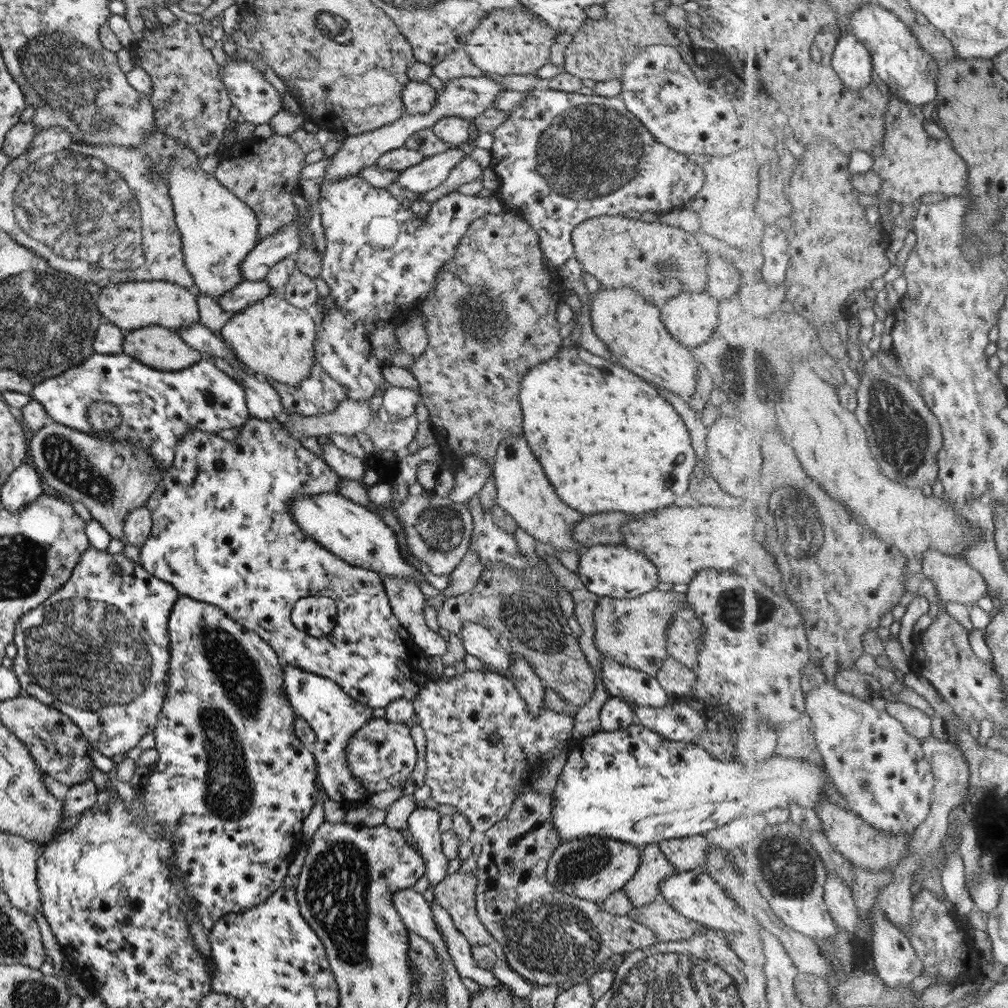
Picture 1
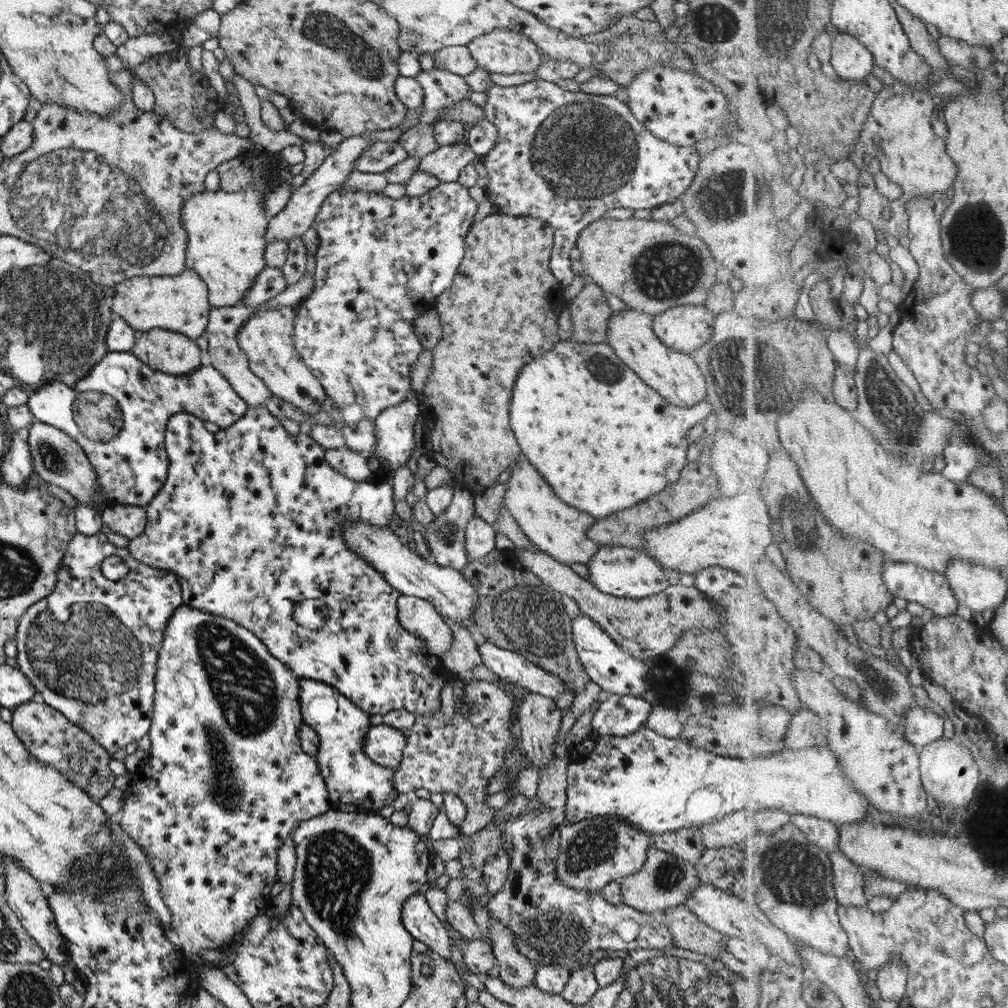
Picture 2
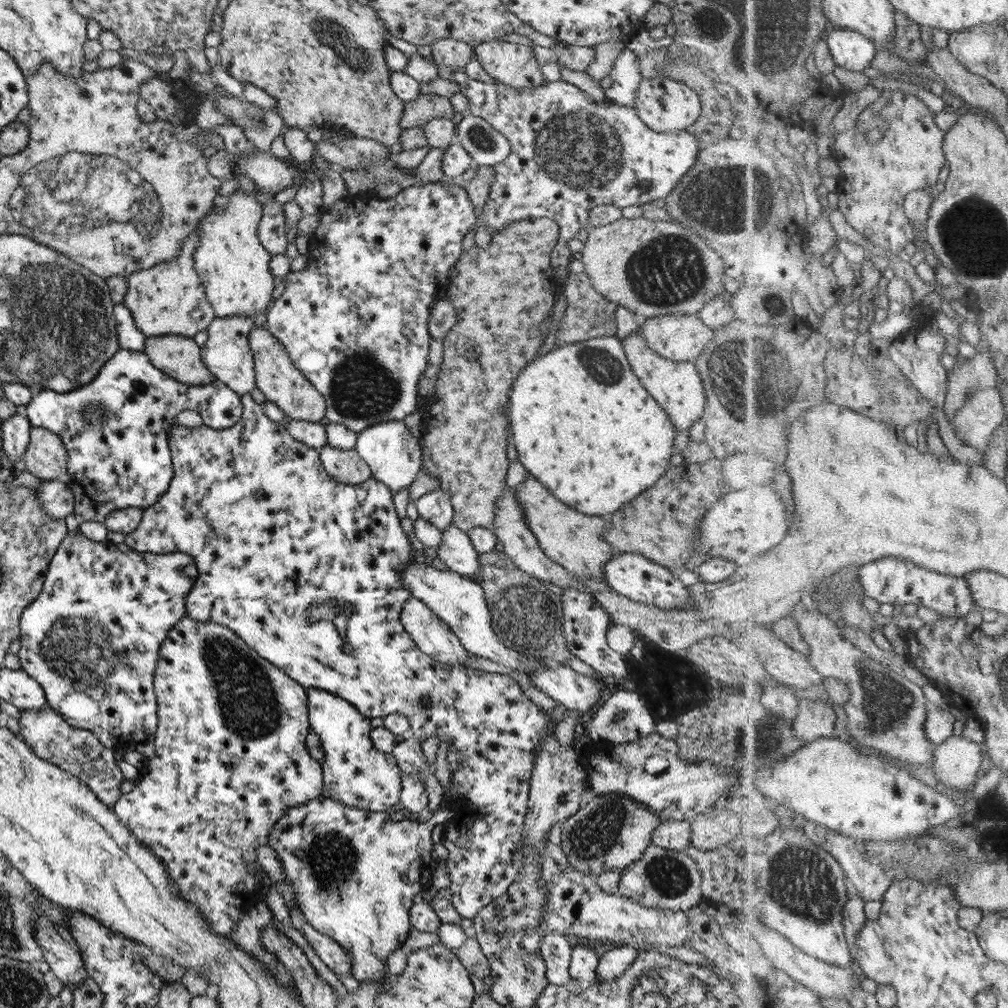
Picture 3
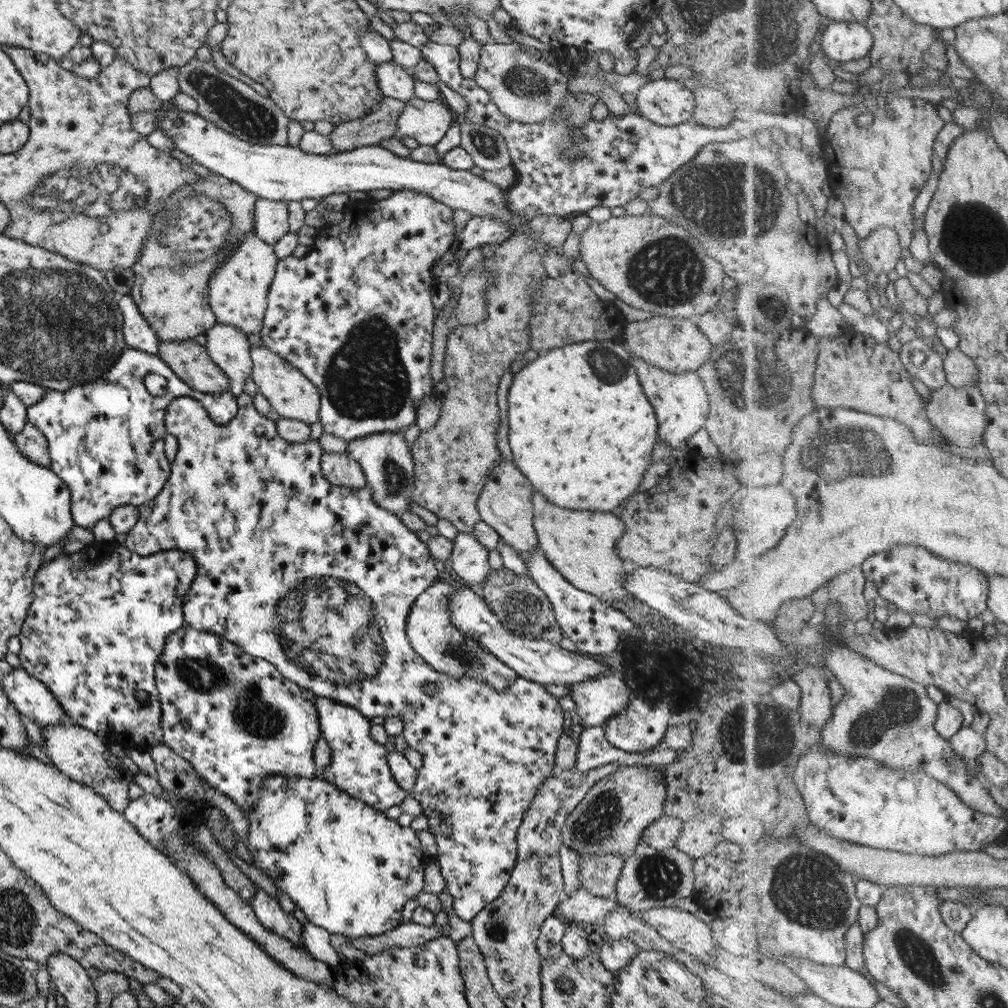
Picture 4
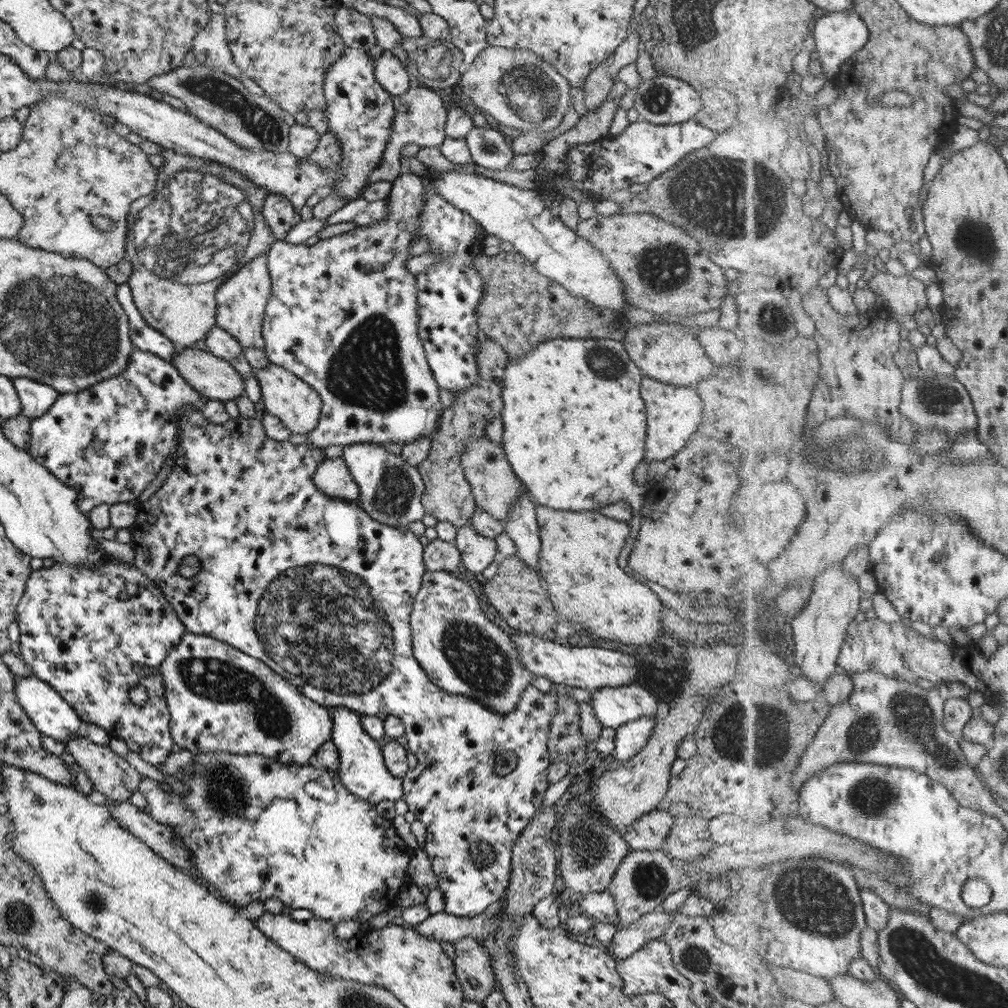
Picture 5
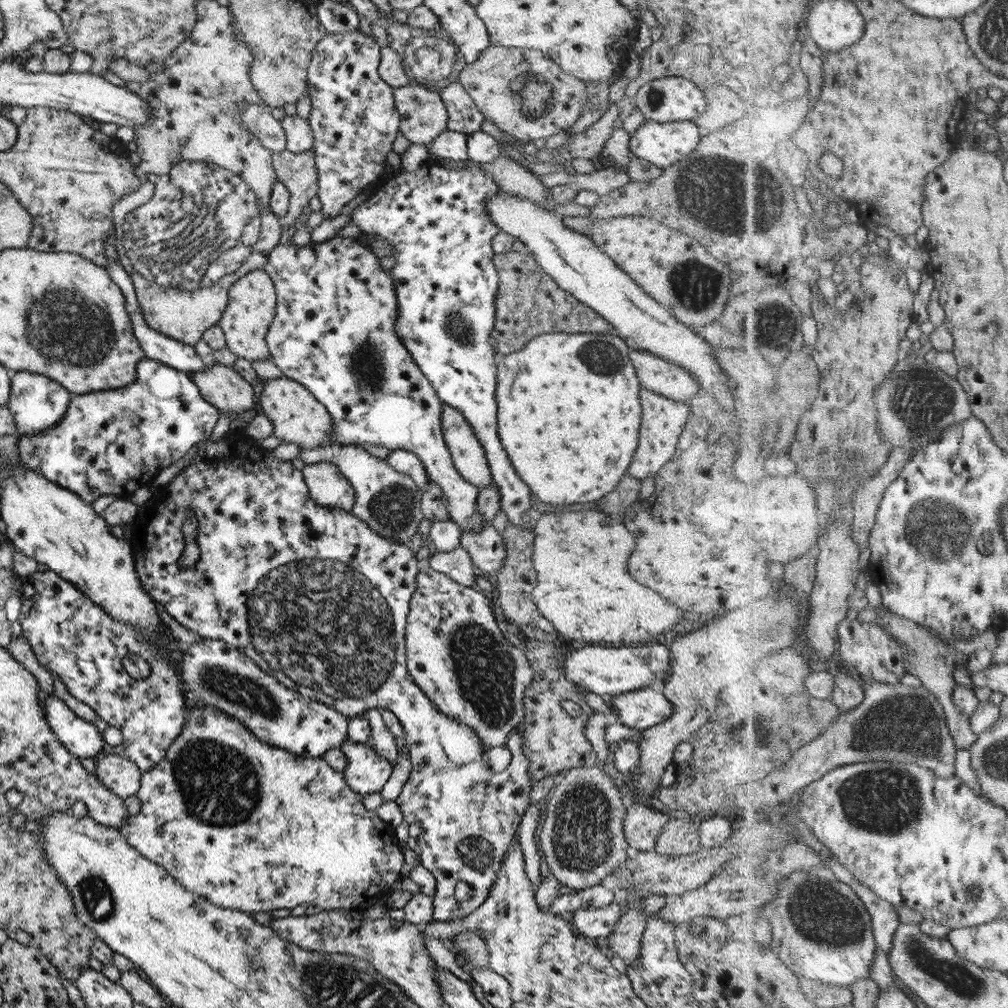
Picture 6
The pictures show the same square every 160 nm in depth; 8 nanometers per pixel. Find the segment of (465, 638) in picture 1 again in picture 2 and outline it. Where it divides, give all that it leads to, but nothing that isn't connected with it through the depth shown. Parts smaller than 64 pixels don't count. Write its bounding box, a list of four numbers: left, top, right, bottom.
[476,639,570,699]

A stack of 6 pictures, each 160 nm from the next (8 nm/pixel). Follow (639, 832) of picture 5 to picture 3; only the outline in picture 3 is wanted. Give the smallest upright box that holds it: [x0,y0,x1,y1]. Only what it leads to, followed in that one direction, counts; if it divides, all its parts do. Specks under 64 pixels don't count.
[650,820,689,851]

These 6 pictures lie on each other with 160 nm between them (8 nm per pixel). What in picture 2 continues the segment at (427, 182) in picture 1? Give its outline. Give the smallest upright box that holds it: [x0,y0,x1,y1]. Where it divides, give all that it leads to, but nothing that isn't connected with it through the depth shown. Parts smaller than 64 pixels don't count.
[416,142,475,183]

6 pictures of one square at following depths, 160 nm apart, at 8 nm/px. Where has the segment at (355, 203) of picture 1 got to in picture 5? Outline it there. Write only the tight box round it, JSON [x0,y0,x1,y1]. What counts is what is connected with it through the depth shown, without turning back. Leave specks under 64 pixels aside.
[261,169,443,447]

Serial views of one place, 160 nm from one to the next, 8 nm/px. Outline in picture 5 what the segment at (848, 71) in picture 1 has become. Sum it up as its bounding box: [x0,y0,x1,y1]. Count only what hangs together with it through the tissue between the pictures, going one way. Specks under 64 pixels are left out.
[813,7,870,79]

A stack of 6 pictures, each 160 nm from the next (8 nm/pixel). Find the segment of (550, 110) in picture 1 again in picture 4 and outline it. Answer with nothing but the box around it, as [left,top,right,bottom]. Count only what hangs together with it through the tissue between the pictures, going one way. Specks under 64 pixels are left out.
[392,21,739,250]

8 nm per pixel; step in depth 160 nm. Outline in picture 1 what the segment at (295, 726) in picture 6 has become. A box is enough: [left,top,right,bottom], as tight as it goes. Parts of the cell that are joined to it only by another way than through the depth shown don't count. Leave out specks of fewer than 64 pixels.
[138,594,318,930]

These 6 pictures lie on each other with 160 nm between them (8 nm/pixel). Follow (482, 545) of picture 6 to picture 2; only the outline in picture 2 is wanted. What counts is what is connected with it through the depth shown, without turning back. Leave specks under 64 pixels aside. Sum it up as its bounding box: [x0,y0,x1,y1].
[423,485,475,571]

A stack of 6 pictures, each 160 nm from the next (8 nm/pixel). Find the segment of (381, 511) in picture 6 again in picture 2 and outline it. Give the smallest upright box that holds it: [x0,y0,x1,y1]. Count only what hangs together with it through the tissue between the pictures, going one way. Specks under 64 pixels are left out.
[371,399,418,475]

